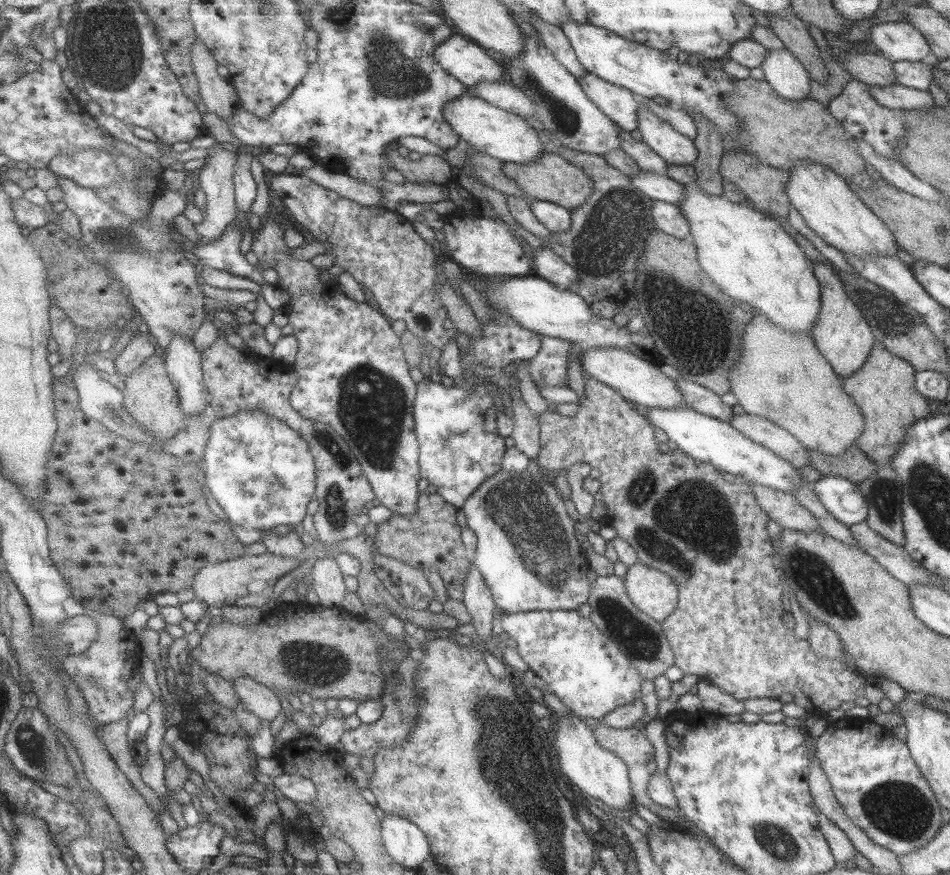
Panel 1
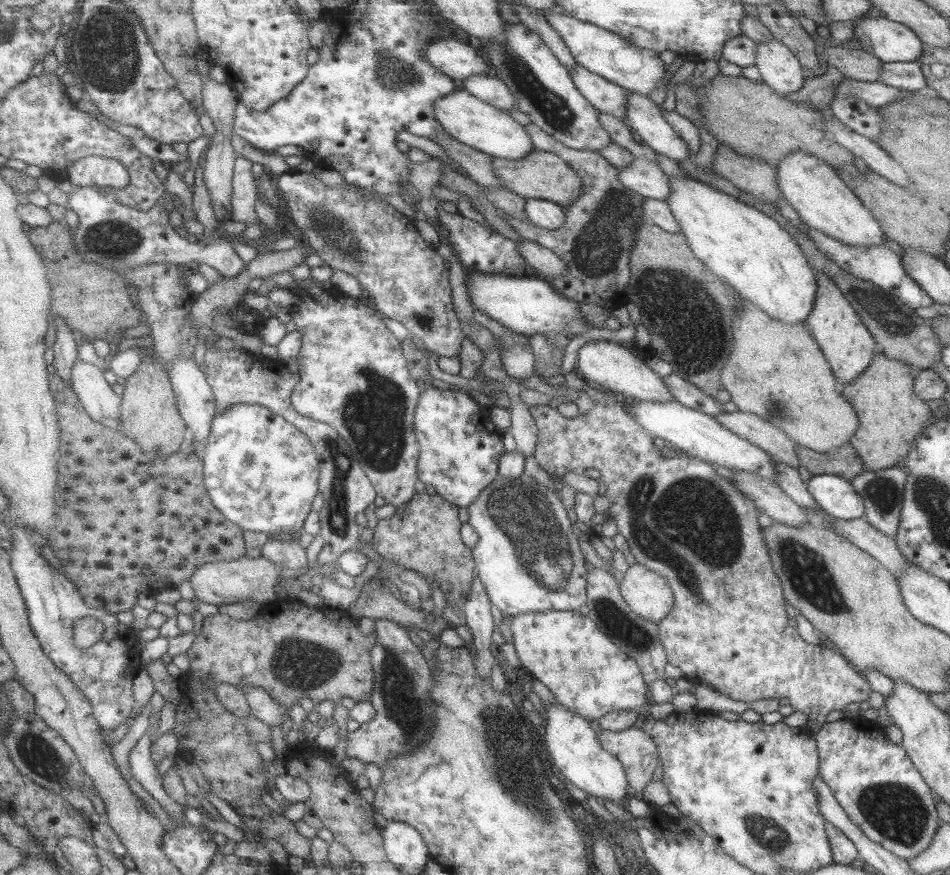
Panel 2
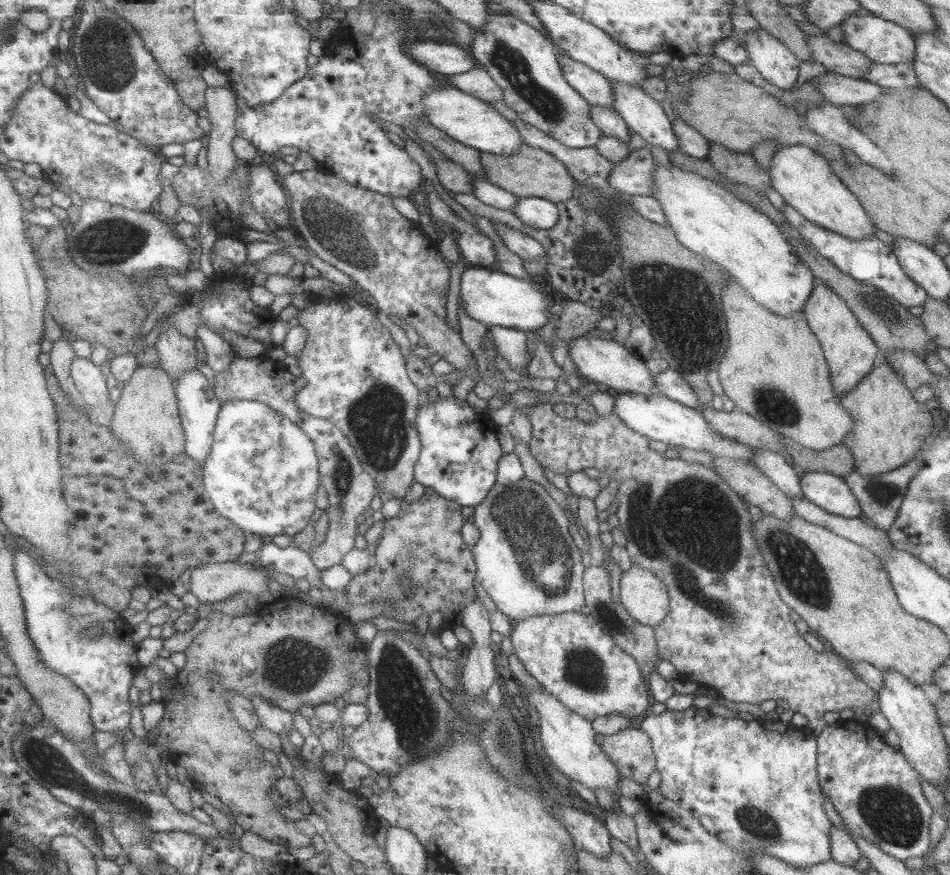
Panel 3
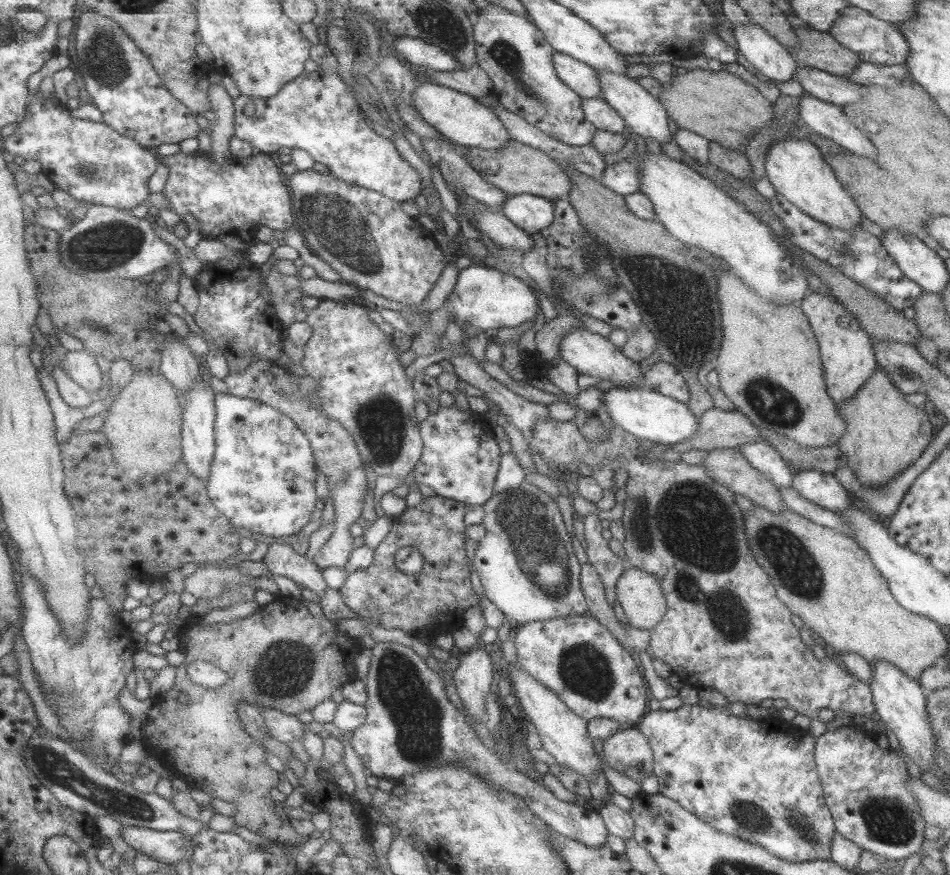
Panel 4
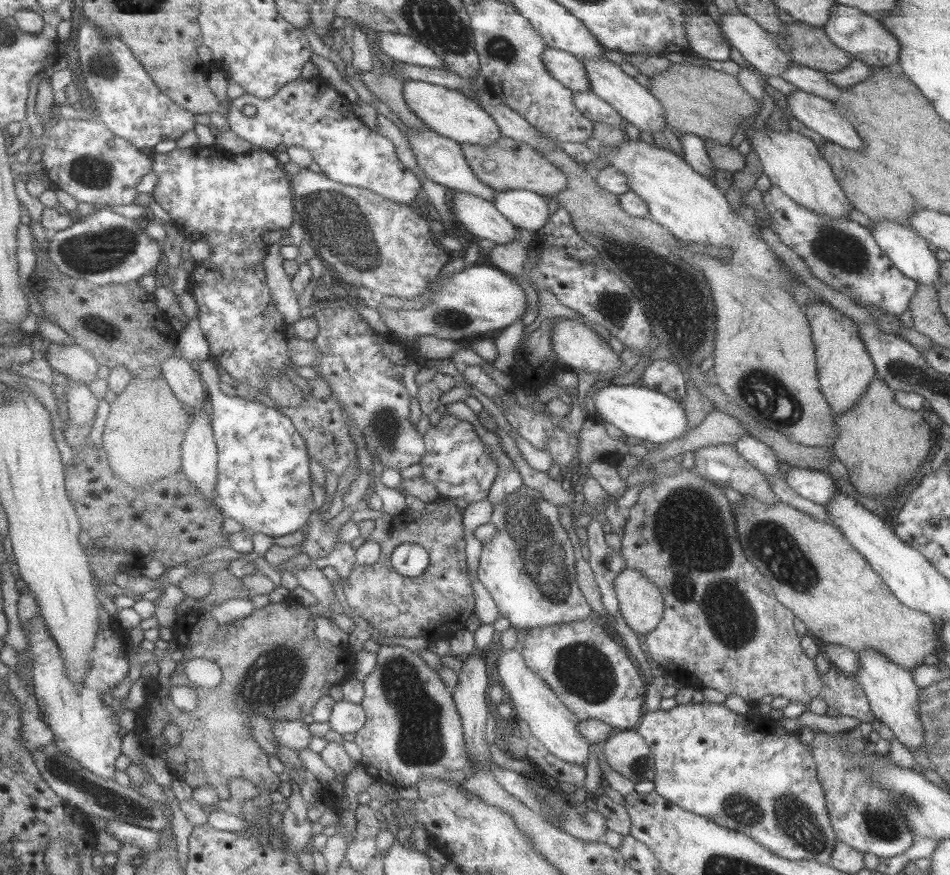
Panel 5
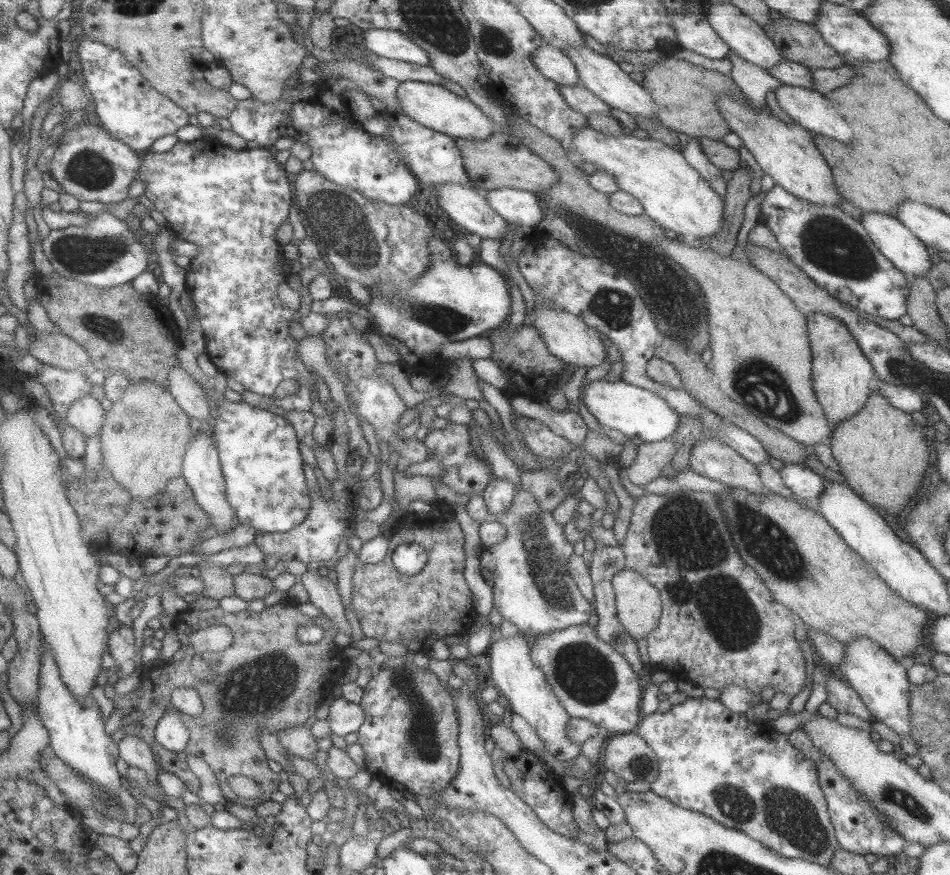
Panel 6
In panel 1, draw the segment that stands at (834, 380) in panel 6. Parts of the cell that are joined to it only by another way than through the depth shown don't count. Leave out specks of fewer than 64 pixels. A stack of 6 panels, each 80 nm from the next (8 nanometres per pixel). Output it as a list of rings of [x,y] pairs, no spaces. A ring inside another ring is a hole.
[[[813,262],[813,274],[818,280],[820,291],[820,309],[815,322],[810,328],[810,337],[814,340],[818,351],[832,366],[840,378],[851,376],[866,361],[876,340],[866,318],[861,314],[843,289],[843,283],[834,273],[835,267],[830,264]]]

